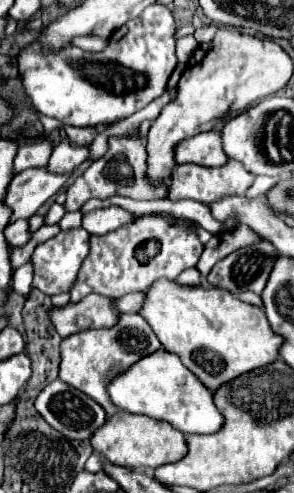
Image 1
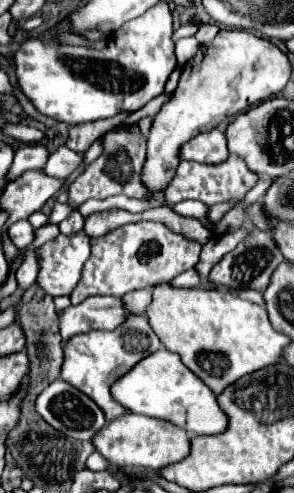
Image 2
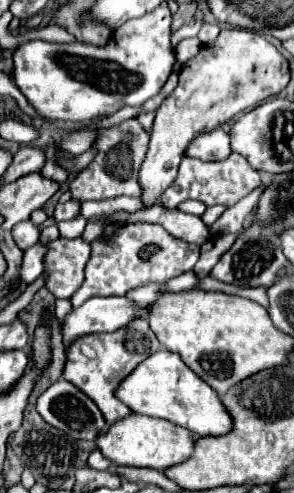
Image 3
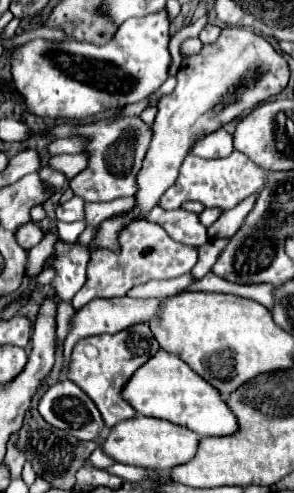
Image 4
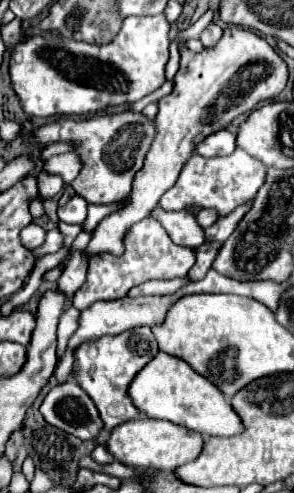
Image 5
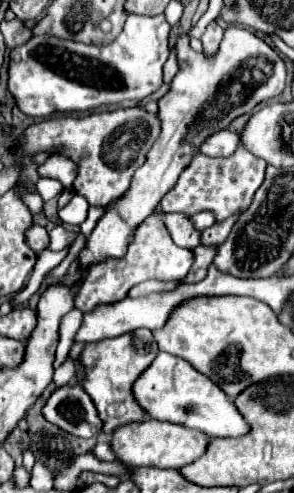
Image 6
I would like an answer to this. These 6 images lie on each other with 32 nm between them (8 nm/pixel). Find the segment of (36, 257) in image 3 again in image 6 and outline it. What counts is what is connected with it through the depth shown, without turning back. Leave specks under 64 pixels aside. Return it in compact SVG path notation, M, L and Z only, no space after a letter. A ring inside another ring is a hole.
M62 224L54 226L50 230L50 250L64 250L64 248L72 246L76 238L78 238L78 232L66 230Z

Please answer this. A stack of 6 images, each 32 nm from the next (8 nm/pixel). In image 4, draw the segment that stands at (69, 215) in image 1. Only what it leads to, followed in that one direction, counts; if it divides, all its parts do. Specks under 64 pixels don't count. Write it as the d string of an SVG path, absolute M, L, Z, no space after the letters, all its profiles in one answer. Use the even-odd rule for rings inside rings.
M81 220L72 223L57 221L56 226L61 240L68 243L73 243L77 240L78 236L85 230L86 221Z

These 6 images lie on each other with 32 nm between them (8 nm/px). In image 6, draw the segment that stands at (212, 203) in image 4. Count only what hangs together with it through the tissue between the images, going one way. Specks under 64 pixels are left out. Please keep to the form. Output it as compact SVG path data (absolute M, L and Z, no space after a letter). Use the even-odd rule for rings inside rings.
M242 144L230 158L210 158L204 154L196 154L188 168L180 174L178 184L162 198L164 212L178 212L184 216L192 216L198 212L212 212L216 222L224 222L226 218L248 208L254 192L260 188L264 180L266 164L248 152Z

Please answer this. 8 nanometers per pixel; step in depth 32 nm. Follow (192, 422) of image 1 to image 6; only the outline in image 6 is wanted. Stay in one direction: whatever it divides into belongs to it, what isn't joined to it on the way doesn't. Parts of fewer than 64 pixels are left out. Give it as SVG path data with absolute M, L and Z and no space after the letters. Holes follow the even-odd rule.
M160 352L156 356L150 368L146 368L146 372L136 380L134 396L148 416L186 428L196 428L212 438L238 438L250 432L248 422L240 416L236 404L224 394L224 390L208 376L194 370L186 360L172 354Z

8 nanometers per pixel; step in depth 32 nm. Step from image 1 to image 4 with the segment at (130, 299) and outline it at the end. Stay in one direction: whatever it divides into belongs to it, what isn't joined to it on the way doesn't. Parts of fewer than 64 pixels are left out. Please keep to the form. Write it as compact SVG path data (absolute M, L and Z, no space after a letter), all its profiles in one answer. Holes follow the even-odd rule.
M190 274L174 278L174 280L160 280L160 282L154 280L154 282L132 288L132 292L128 292L128 296L130 298L168 298L168 296L174 296L174 294L186 290L192 282L194 280Z

